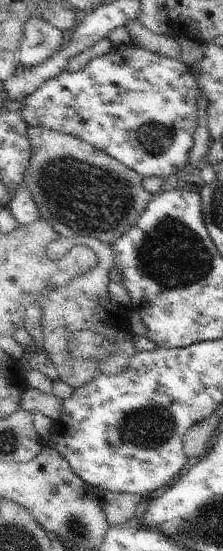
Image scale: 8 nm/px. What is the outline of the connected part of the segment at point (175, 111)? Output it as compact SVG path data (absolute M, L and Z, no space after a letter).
M141 43L116 45L103 57L95 57L83 71L63 71L37 89L21 111L29 126L43 126L81 137L109 155L137 169L143 176L173 177L190 168L189 159L199 129L199 99L203 91L192 68L181 60L153 53Z

